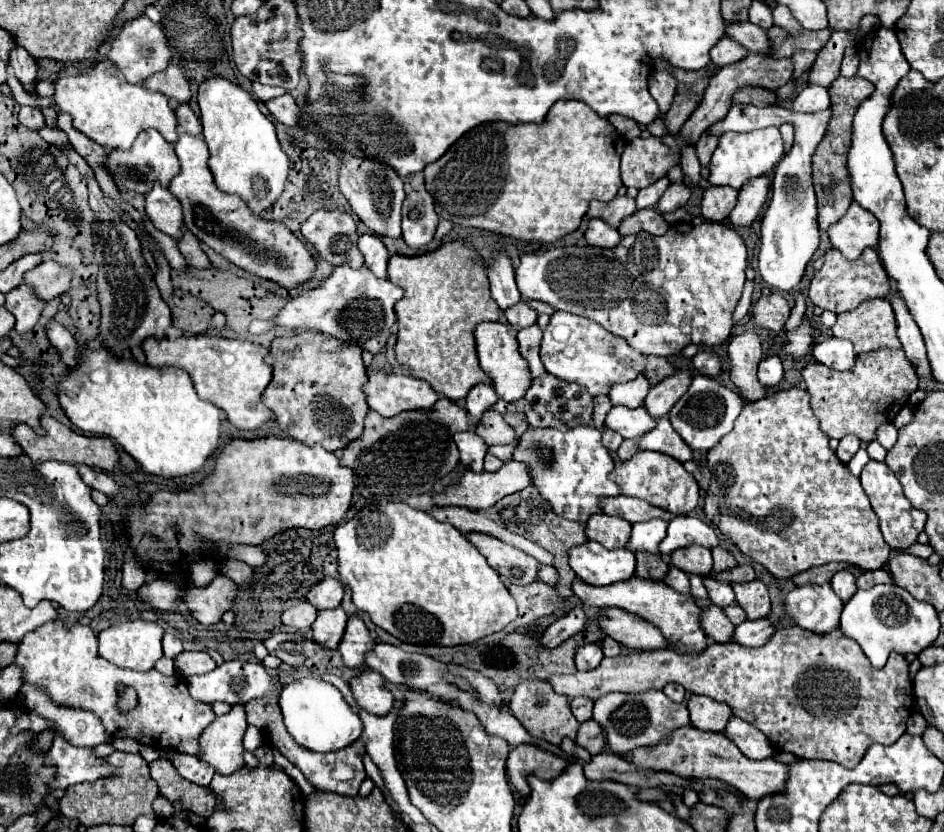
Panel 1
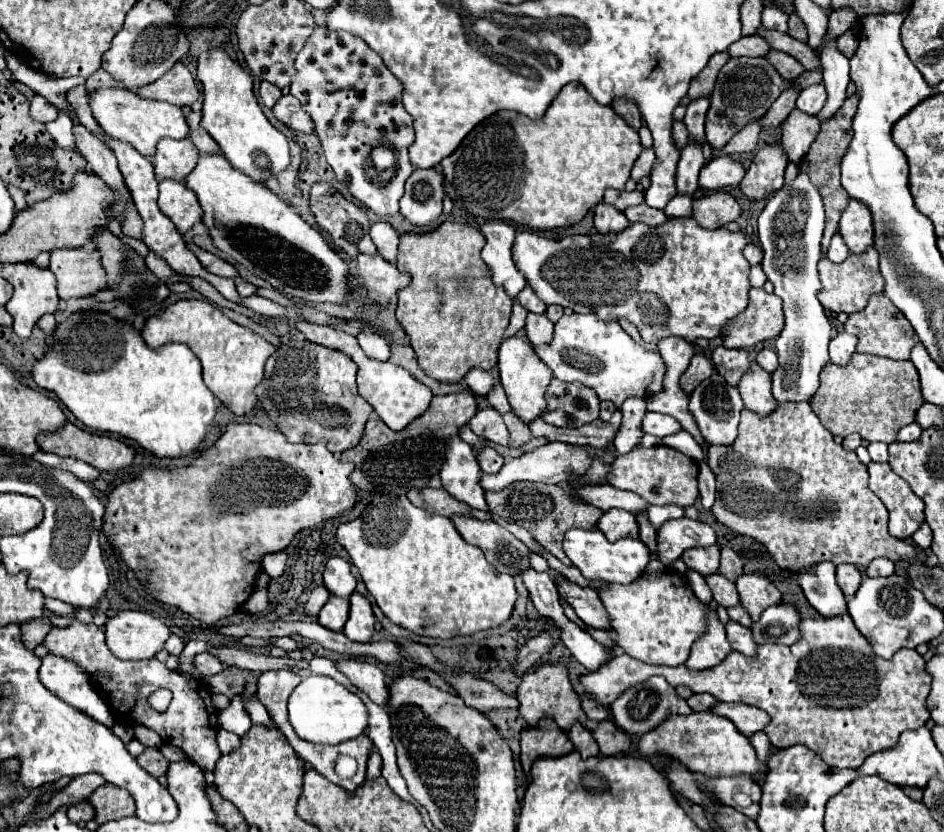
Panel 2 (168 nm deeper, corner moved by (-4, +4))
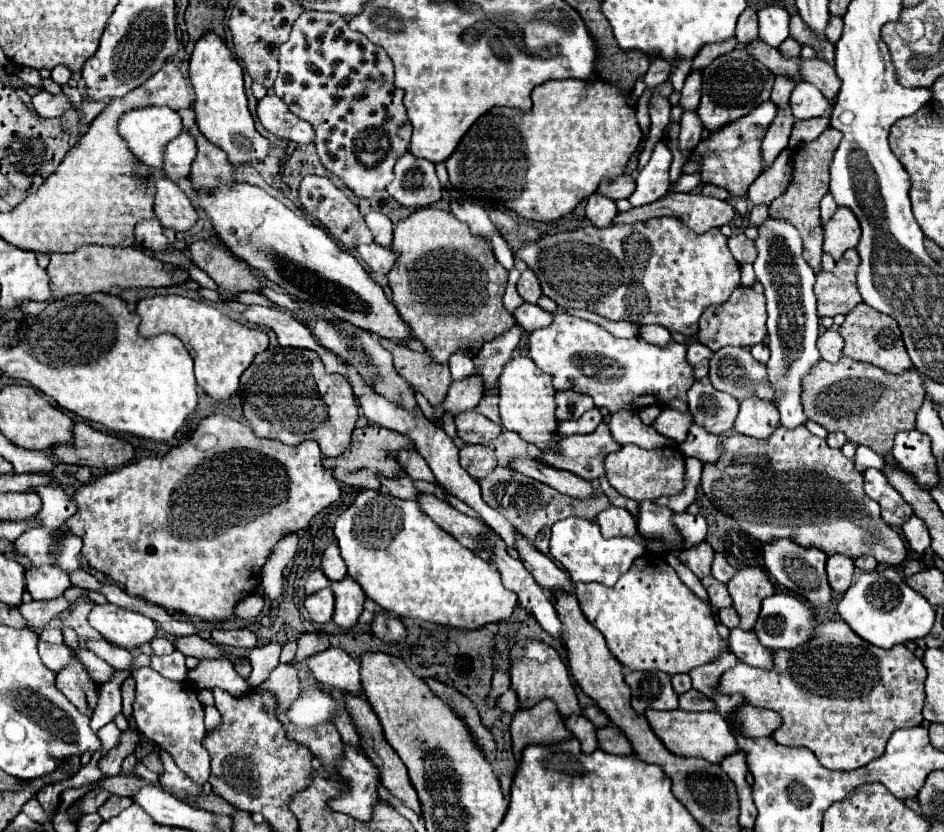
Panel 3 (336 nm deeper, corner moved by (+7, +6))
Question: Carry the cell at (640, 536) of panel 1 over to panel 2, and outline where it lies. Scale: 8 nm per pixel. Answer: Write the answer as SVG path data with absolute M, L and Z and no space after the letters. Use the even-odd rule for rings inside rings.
M664 504L664 506L650 506L648 508L648 518L650 522L658 528L662 522L672 520L672 518L682 518L684 516L684 508L682 506L674 506L674 504Z

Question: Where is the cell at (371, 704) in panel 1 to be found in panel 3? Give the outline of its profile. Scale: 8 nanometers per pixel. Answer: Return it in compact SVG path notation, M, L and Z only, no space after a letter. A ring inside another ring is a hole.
M327 648L319 654L309 656L307 668L313 672L317 682L329 688L337 688L353 696L363 694L363 684L359 678L361 664L341 648Z

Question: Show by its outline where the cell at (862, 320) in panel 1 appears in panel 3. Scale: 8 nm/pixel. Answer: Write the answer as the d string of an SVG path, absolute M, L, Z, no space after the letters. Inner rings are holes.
M863 302L859 306L855 306L845 316L845 322L839 326L839 332L845 338L843 354L853 358L853 360L875 364L875 366L879 366L879 368L883 368L885 372L891 372L891 374L899 374L899 372L903 372L907 368L913 368L913 364L909 360L909 354L907 354L907 350L903 346L903 338L901 338L897 322L891 320L891 316L869 308Z

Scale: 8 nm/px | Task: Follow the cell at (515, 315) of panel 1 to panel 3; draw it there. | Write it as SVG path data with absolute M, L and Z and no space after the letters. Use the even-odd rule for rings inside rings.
M529 268L521 274L521 278L519 278L519 282L517 282L517 292L519 292L519 296L521 296L525 302L537 304L537 300L539 300L539 296L541 296L541 286L539 286L537 276L535 276Z

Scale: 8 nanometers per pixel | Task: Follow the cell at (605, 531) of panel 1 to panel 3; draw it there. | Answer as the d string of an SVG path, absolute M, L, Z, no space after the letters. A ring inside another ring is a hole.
M609 506L607 510L597 514L597 524L601 526L601 534L605 538L613 536L637 536L637 522L625 508Z

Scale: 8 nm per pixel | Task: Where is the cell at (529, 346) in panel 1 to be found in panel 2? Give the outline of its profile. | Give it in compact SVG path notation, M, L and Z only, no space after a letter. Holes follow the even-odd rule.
M530 312L526 318L526 334L532 346L540 346L544 342L552 340L554 324L546 318L546 314L534 314Z

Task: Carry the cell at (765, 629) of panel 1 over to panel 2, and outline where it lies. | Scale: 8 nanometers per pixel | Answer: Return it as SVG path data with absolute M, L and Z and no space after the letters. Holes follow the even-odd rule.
M794 604L770 606L758 622L752 624L758 644L794 644L800 640L800 612Z

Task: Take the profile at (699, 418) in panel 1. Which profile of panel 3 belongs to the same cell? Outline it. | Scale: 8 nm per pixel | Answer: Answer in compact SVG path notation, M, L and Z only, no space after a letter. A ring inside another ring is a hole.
M707 380L695 382L691 386L687 392L687 404L693 422L715 436L729 432L739 412L739 402L727 392L715 390Z

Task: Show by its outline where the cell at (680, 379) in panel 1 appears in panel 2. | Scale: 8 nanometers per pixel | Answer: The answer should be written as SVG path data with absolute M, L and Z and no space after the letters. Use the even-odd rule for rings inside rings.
M698 352L698 354L692 356L692 362L690 362L688 370L682 374L680 386L684 388L684 392L692 394L692 390L694 390L694 380L696 380L696 386L698 386L702 380L710 378L712 372L714 372L712 360L710 360L704 352Z

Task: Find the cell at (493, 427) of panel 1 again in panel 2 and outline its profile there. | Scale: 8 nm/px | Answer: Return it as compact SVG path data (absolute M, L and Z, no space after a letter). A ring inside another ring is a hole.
M494 408L478 410L476 416L468 422L468 426L470 426L480 438L492 440L494 444L508 446L508 442L510 442L508 428L506 428L506 424L504 424L500 412L496 412Z

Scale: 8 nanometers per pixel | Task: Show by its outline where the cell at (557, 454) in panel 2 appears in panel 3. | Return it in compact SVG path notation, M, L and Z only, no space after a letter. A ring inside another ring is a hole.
M603 422L591 434L567 436L561 438L555 448L539 450L535 460L559 470L567 470L583 480L597 480L605 474L605 456L619 448L621 446L609 434L609 426Z

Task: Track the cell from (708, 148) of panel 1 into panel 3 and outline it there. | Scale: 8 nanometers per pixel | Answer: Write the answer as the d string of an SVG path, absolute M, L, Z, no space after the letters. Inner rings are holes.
M735 48L719 56L701 74L703 74L703 94L701 104L697 108L697 116L701 118L703 128L709 132L721 130L729 122L747 116L751 110L757 108L757 104L767 102L775 82L775 74L769 72L759 60L755 60L741 48Z

